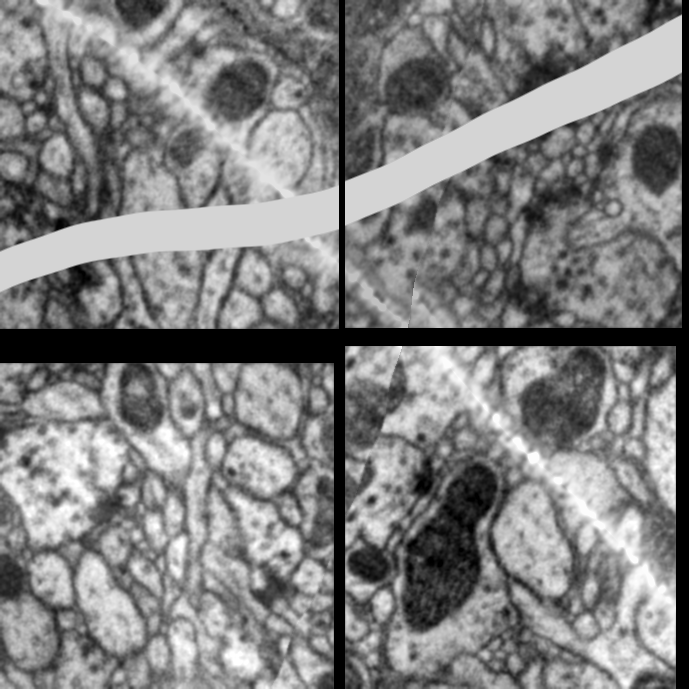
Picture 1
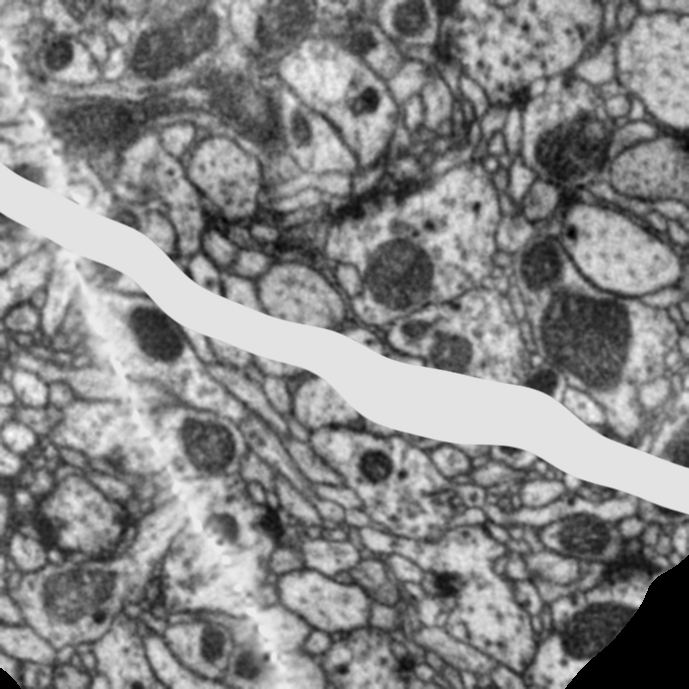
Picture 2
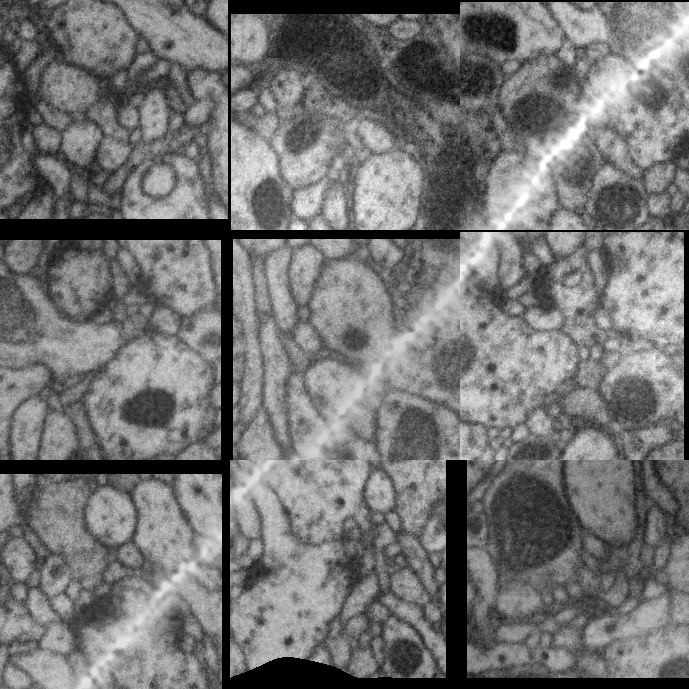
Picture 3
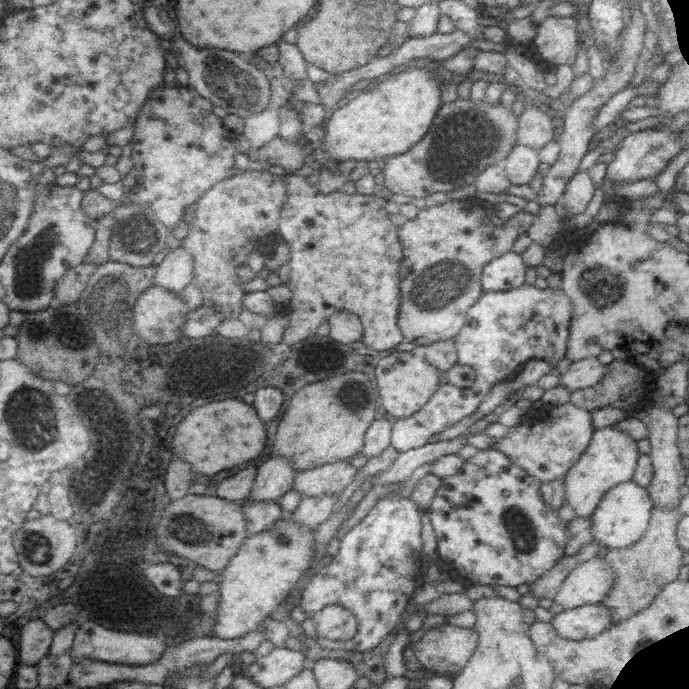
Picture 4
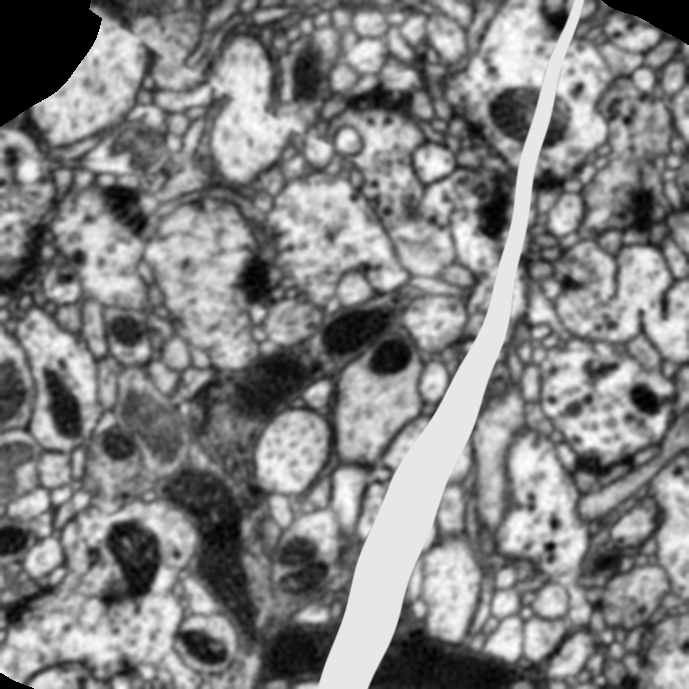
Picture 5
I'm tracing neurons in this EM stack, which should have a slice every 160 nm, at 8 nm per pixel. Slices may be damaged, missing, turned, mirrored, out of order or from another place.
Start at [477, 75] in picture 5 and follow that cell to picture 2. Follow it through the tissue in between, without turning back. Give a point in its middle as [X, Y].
[490, 618]

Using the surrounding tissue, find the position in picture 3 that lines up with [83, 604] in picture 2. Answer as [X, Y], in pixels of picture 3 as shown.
[13, 339]

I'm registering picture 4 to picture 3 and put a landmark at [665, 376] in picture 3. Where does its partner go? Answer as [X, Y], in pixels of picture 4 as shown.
[260, 95]

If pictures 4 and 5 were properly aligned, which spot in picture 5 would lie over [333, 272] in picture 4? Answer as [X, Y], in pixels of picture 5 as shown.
[322, 258]

